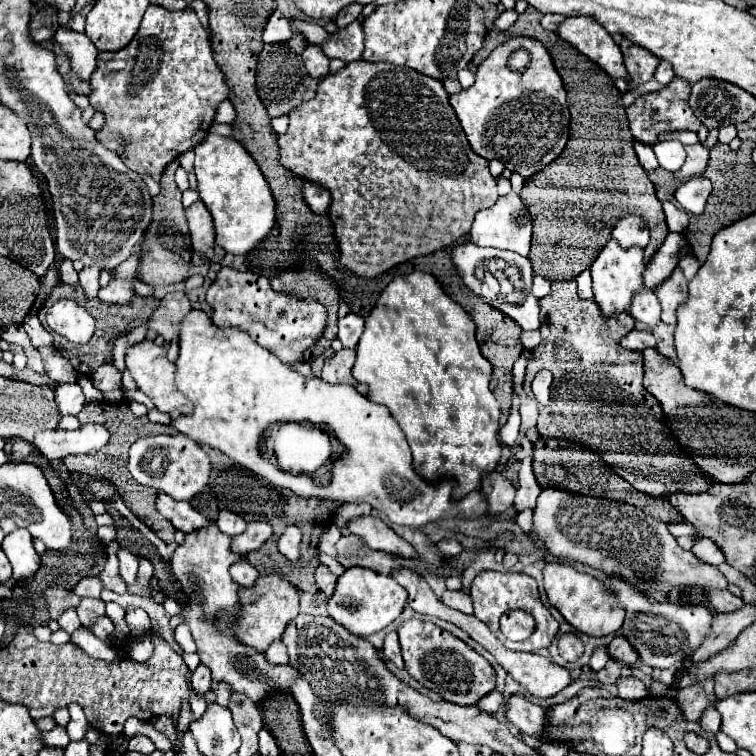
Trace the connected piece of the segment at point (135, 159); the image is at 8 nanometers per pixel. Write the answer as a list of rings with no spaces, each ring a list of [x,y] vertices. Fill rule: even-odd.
[[[149,5],[145,11],[145,17],[141,21],[139,31],[135,33],[133,41],[115,53],[99,53],[97,55],[97,67],[89,79],[91,83],[91,95],[89,101],[97,111],[105,113],[105,125],[97,131],[97,139],[101,145],[105,145],[111,151],[117,151],[123,147],[123,163],[139,173],[139,175],[151,175],[159,181],[163,167],[173,161],[177,155],[181,155],[187,149],[193,149],[197,143],[207,137],[207,131],[213,123],[217,105],[227,99],[229,85],[211,57],[211,43],[207,37],[207,31],[203,29],[199,17],[191,9],[183,11],[169,11],[161,5]],[[113,59],[125,61],[125,67],[121,71],[109,71],[107,63]]]

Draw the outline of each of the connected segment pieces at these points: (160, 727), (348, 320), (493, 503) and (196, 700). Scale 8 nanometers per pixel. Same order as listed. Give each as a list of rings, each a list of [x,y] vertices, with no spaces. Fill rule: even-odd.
[[[157,717],[157,719],[153,721],[153,727],[155,727],[157,731],[161,731],[163,735],[167,735],[167,737],[171,739],[171,745],[175,747],[175,743],[177,743],[177,737],[175,737],[175,727],[173,727],[171,719],[167,719],[167,717]]]
[[[349,313],[339,319],[339,335],[337,337],[343,343],[343,347],[355,349],[361,333],[363,333],[363,317],[361,315]]]
[[[489,471],[481,479],[481,491],[487,495],[491,515],[503,513],[515,499],[515,487],[509,479],[501,475],[501,471]]]
[[[195,694],[191,695],[189,702],[193,711],[193,720],[200,719],[207,708],[205,700]]]

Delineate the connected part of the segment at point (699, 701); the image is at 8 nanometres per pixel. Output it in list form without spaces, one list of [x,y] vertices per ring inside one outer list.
[[[685,687],[685,689],[679,689],[675,693],[675,699],[677,699],[677,705],[683,711],[683,717],[687,721],[697,721],[701,717],[703,709],[709,705],[709,701],[703,695],[701,687]]]

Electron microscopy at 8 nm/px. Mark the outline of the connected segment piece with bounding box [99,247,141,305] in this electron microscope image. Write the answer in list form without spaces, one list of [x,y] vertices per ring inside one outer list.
[[[137,247],[135,253],[113,271],[109,285],[101,287],[99,299],[103,303],[111,303],[111,305],[125,305],[127,301],[137,297],[133,285],[137,281],[139,263],[141,263],[141,247]]]

